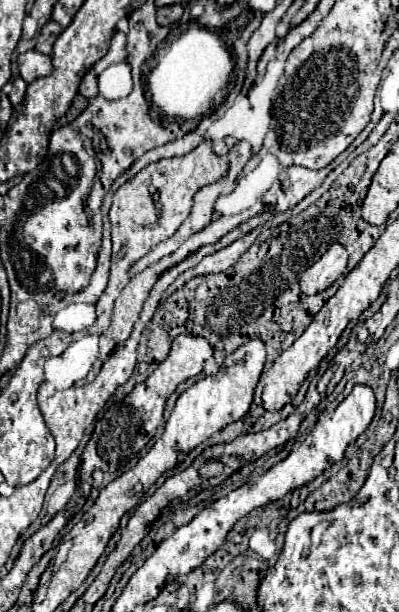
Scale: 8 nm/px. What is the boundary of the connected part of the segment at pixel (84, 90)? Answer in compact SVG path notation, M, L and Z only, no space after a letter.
M89 70L79 86L79 94L83 94L85 98L95 98L97 96L97 76L93 74L93 70Z

